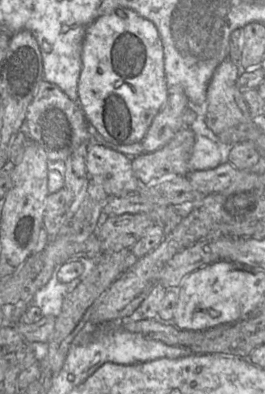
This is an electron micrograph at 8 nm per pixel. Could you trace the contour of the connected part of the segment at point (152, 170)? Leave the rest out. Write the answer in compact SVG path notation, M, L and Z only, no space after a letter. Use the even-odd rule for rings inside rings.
M189 127L181 129L166 145L132 158L132 170L141 185L166 175L187 175L196 135Z

